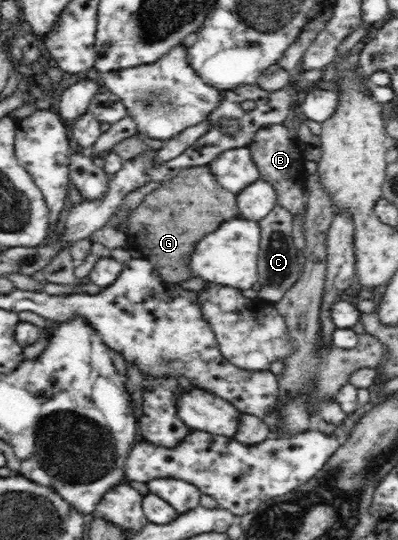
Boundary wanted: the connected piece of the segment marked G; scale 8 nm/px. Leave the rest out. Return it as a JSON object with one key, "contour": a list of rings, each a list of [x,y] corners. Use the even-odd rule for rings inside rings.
{"contour":[[[208,165],[181,169],[170,181],[163,182],[159,188],[147,194],[141,204],[132,212],[129,224],[127,224],[130,240],[141,253],[141,257],[147,259],[153,268],[157,269],[159,276],[170,284],[191,278],[191,269],[189,269],[191,252],[199,239],[207,236],[211,231],[217,230],[221,224],[240,217],[236,193],[225,190],[218,183]]]}

